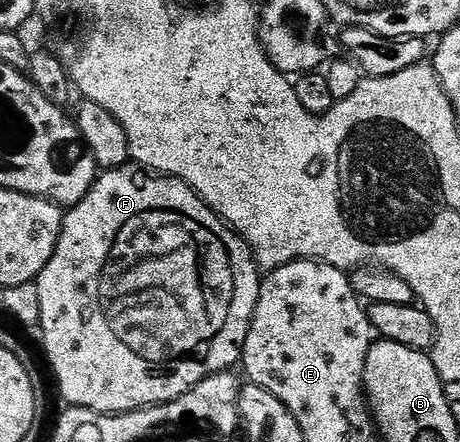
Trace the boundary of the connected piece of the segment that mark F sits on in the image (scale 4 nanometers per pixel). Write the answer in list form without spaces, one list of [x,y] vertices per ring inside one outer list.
[[[136,165],[101,171],[87,197],[64,212],[55,253],[35,281],[41,310],[39,334],[45,342],[45,355],[49,358],[49,367],[57,378],[62,397],[69,402],[70,408],[82,407],[97,411],[100,415],[122,415],[128,411],[158,407],[160,403],[175,401],[207,377],[228,372],[233,366],[236,368],[240,364],[241,350],[247,341],[255,305],[259,301],[262,278],[257,260],[253,258],[253,249],[183,181],[150,173]]]

